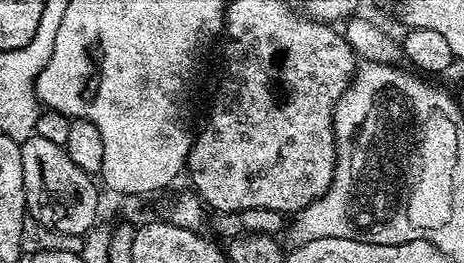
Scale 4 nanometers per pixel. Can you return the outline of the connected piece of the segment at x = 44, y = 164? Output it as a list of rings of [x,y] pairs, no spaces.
[[[32,134],[31,138],[22,140],[21,146],[25,201],[30,218],[61,233],[86,235],[95,226],[95,214],[99,211],[100,188],[97,183],[95,188],[91,180],[94,178],[85,169],[73,165],[73,157],[69,157],[66,147],[53,145],[53,141],[45,141],[45,137]]]

